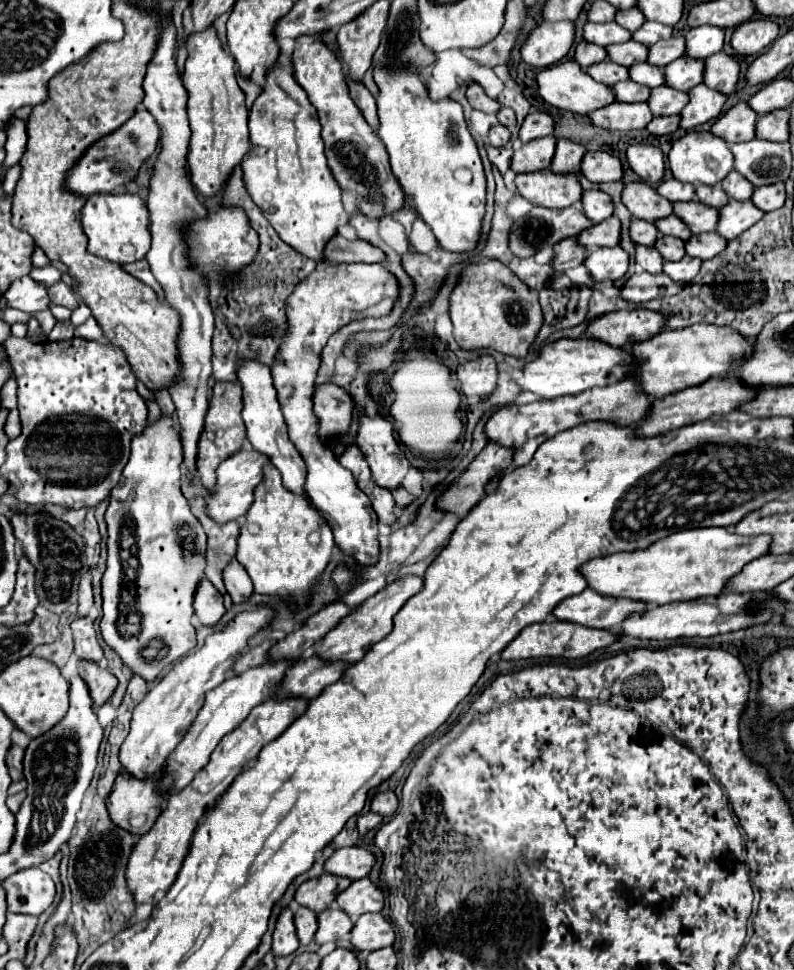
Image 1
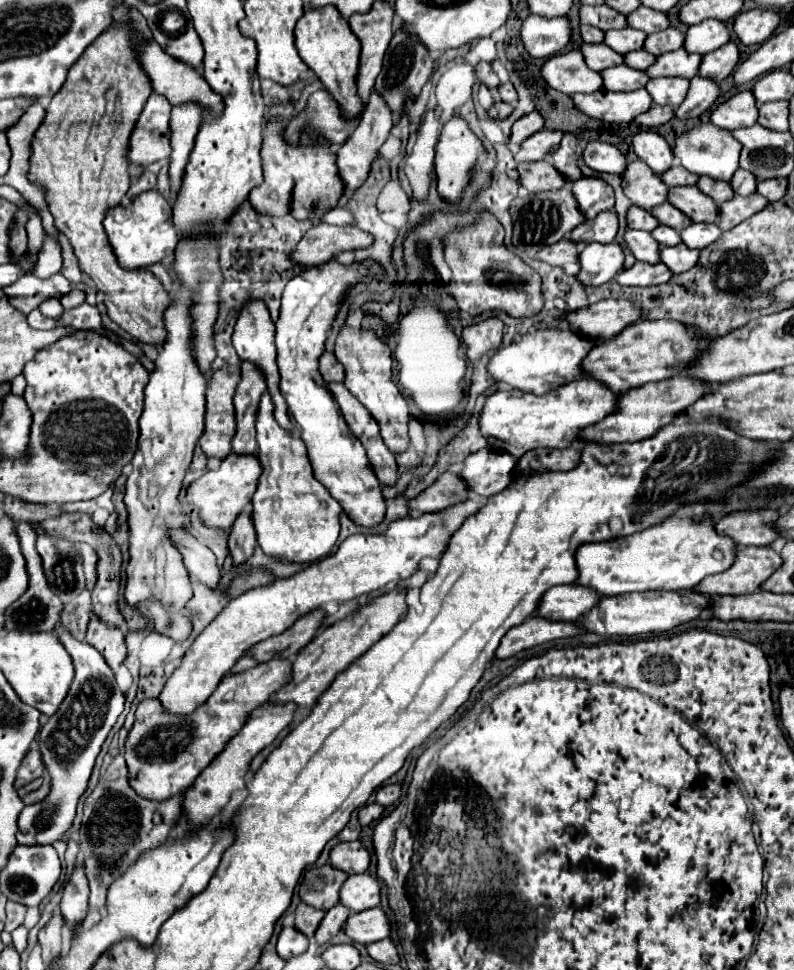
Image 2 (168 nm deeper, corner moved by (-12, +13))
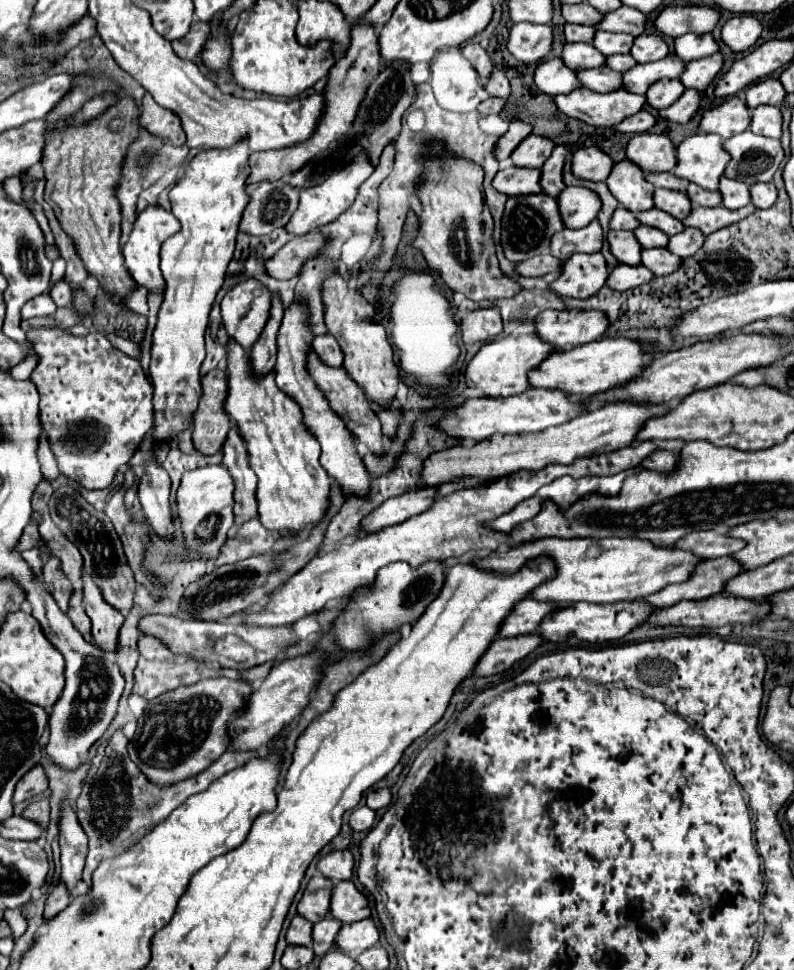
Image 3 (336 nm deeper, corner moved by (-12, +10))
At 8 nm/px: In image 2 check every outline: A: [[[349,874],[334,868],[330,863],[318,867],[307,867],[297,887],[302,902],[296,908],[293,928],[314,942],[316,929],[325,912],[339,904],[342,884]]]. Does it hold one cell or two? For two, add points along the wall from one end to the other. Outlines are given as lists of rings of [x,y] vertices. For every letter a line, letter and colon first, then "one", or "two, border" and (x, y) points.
A: two, border (301, 903), (319, 908), (324, 913)

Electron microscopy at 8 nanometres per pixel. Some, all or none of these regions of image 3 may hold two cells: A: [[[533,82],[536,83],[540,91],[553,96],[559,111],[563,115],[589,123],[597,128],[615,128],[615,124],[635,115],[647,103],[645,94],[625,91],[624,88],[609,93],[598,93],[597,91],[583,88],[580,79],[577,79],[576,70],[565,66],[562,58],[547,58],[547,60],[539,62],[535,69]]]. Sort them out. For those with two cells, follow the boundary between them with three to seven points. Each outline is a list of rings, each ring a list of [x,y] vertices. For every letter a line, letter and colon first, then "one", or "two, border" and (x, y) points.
A: two, border (582, 88), (576, 88), (553, 96)

